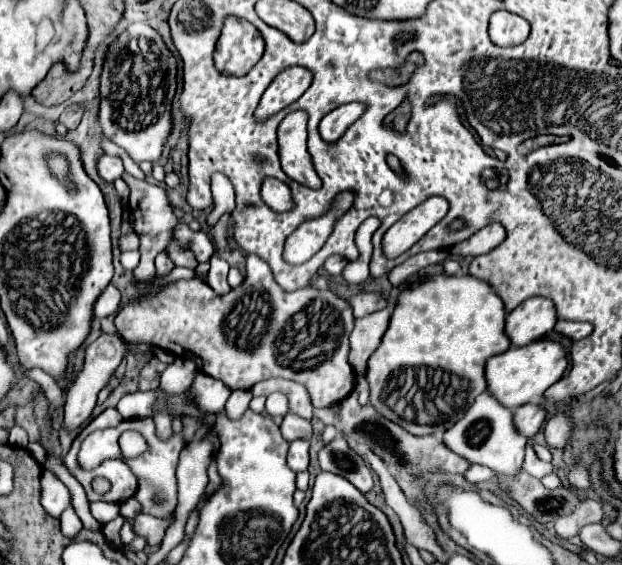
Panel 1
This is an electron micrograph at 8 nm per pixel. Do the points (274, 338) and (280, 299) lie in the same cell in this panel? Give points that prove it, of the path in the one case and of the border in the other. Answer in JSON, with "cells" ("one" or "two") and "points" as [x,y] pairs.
{"cells":"one","points":[[280,319]]}

